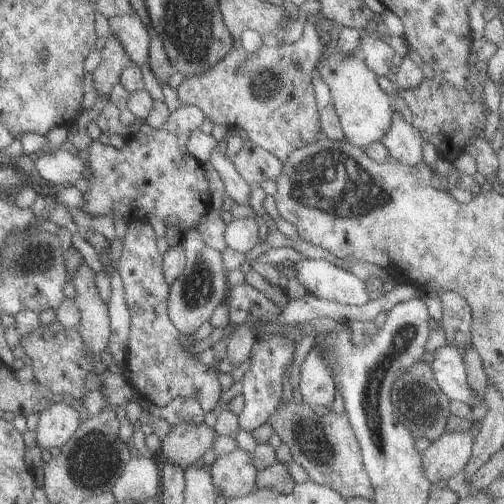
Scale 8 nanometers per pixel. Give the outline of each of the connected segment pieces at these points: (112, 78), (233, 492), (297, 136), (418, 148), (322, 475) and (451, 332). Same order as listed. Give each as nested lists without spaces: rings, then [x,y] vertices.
[[[112,34],[102,48],[102,62],[92,74],[98,96],[108,96],[111,89],[119,82],[122,72],[131,64],[120,40]]]
[[[232,450],[218,456],[216,462],[208,467],[213,486],[226,497],[242,497],[256,488],[257,469],[253,464],[253,454]]]
[[[306,20],[304,34],[294,44],[280,42],[274,48],[263,45],[254,53],[243,47],[233,48],[205,74],[185,79],[177,87],[175,94],[182,105],[197,106],[204,113],[208,125],[223,124],[228,128],[243,128],[249,141],[284,163],[291,153],[315,142],[322,135],[319,126],[320,110],[315,102],[313,84],[314,69],[317,68],[325,46],[320,42],[320,31],[318,26]]]
[[[394,112],[390,129],[379,142],[388,150],[390,160],[409,166],[423,160],[423,135],[399,113]]]
[[[280,402],[279,408],[268,418],[268,423],[278,434],[282,443],[287,444],[292,453],[293,462],[307,471],[310,481],[328,486],[344,499],[363,497],[373,501],[375,493],[368,474],[363,468],[360,448],[349,426],[344,412],[316,415],[304,402],[289,404]]]
[[[453,291],[437,293],[442,303],[442,320],[439,326],[444,329],[449,344],[462,350],[471,344],[472,312],[468,302]]]

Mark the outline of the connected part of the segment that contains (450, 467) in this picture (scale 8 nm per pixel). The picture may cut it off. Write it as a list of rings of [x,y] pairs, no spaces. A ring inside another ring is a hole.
[[[474,431],[445,432],[437,440],[425,444],[421,453],[422,469],[433,485],[441,479],[448,480],[451,476],[458,475],[464,469],[472,455],[473,438]]]

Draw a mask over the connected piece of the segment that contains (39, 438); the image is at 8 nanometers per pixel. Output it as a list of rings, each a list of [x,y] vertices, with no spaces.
[[[58,402],[48,406],[40,413],[36,428],[36,443],[40,449],[61,448],[67,444],[81,424],[78,409],[67,403]]]

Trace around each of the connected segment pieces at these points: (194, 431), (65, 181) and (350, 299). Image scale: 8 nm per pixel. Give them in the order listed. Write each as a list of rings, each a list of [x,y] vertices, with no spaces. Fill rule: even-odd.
[[[204,422],[179,423],[161,440],[162,456],[176,465],[186,468],[198,462],[213,448],[218,434]]]
[[[59,148],[48,150],[33,163],[35,172],[52,187],[72,186],[74,181],[87,178],[87,164],[78,156],[73,156]]]
[[[301,260],[294,265],[298,270],[296,278],[304,288],[320,299],[329,299],[342,305],[366,305],[369,301],[369,291],[364,280],[360,280],[348,270],[343,270],[326,260]]]

